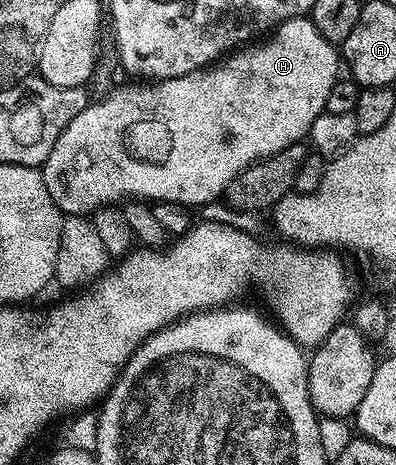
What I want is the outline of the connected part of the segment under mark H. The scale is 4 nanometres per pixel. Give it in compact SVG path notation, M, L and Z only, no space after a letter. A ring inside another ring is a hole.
M309 17L289 19L275 27L269 37L263 38L253 45L243 46L225 56L221 61L209 67L203 67L201 71L193 71L184 77L176 77L175 79L154 82L134 81L131 82L134 83L131 87L116 88L111 95L104 96L99 103L87 102L85 109L76 113L76 117L72 117L72 121L68 121L68 129L64 129L60 133L56 145L52 145L52 153L48 153L45 163L42 164L40 170L44 177L44 185L48 185L48 193L52 193L52 201L56 201L56 205L66 217L90 217L94 212L105 207L122 205L127 201L153 201L154 203L172 201L173 203L184 203L191 209L197 208L197 203L200 203L199 205L213 204L225 196L226 186L244 169L248 169L250 164L280 153L288 145L303 142L309 136L312 121L316 121L316 117L320 117L326 110L328 92L332 90L332 85L339 77L340 55L335 44L325 39Z

